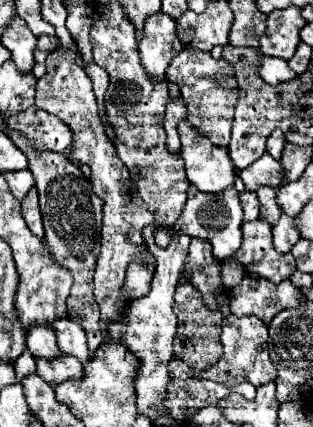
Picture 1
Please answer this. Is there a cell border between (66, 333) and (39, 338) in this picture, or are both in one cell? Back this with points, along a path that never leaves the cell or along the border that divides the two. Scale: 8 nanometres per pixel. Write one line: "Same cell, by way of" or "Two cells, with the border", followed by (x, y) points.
Two cells, with the border (51, 326), (55, 330), (57, 336), (57, 343), (59, 344), (59, 349), (62, 349), (62, 354)

